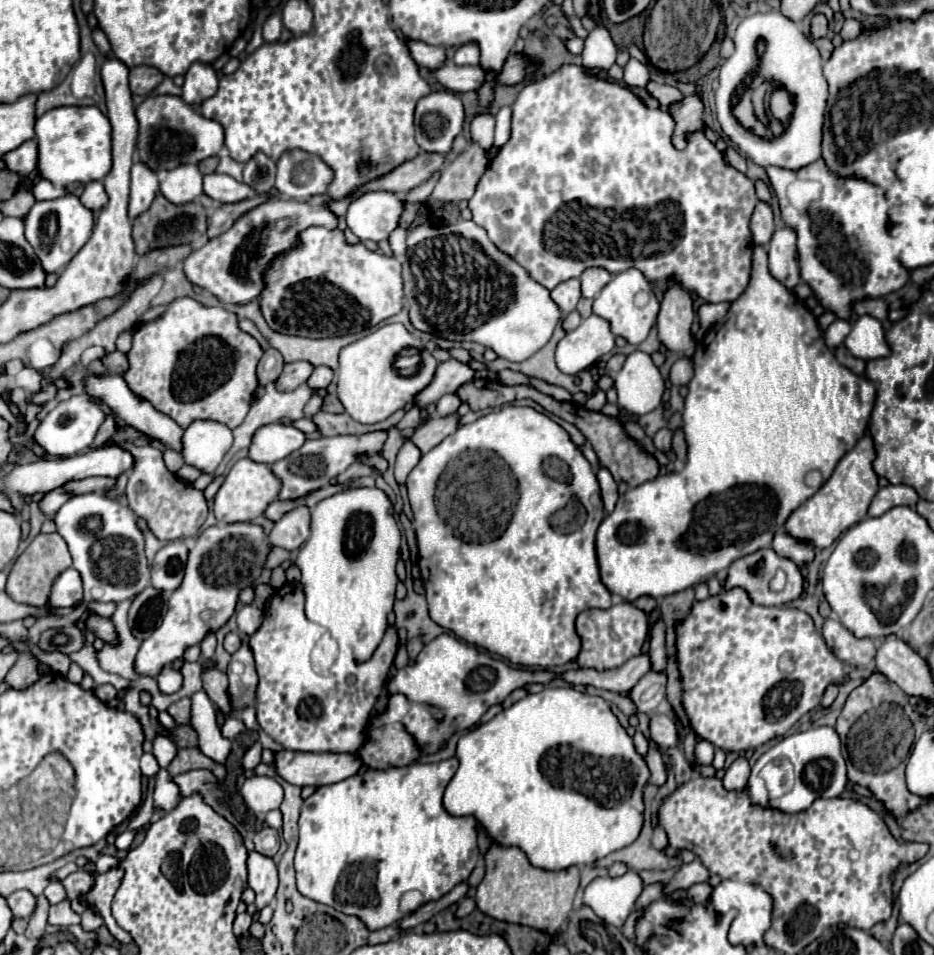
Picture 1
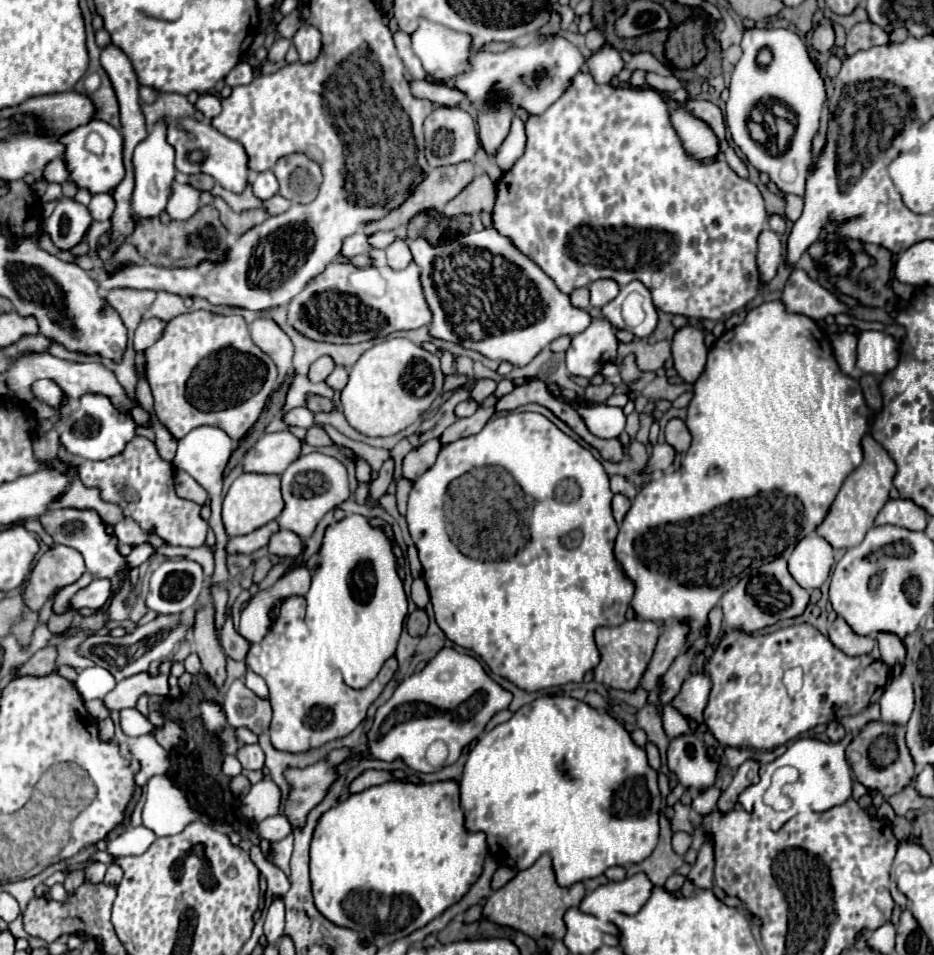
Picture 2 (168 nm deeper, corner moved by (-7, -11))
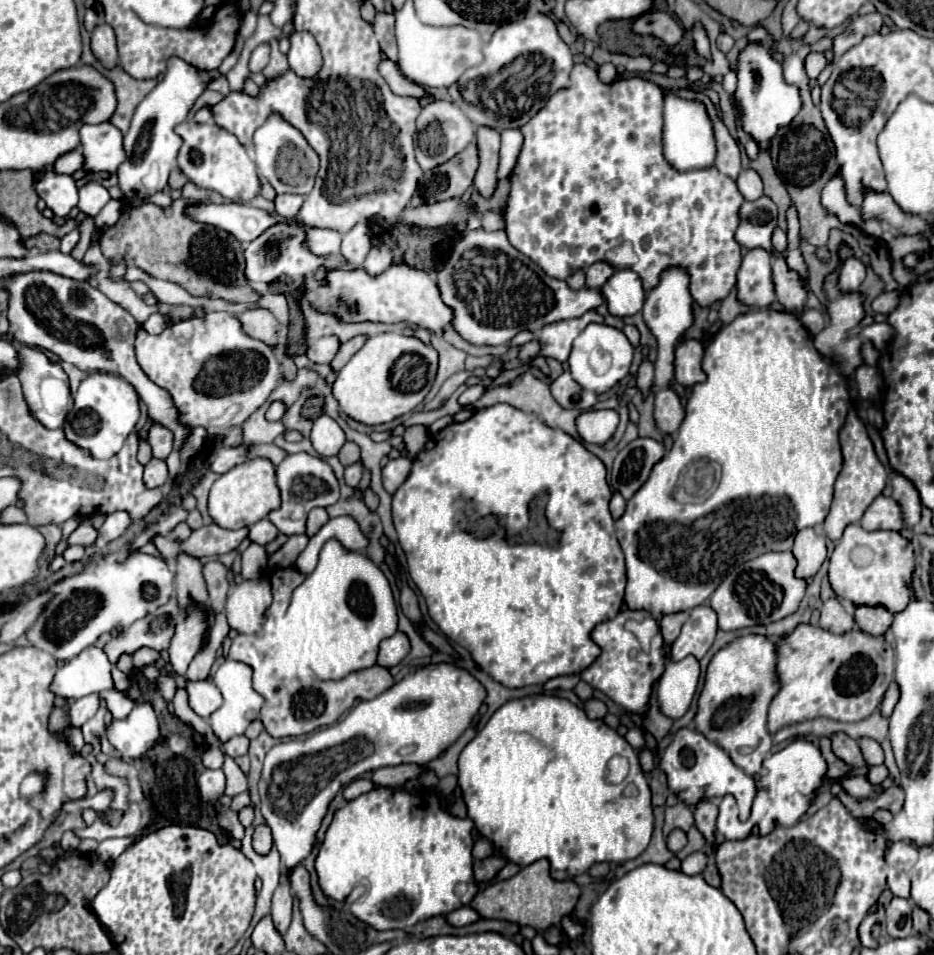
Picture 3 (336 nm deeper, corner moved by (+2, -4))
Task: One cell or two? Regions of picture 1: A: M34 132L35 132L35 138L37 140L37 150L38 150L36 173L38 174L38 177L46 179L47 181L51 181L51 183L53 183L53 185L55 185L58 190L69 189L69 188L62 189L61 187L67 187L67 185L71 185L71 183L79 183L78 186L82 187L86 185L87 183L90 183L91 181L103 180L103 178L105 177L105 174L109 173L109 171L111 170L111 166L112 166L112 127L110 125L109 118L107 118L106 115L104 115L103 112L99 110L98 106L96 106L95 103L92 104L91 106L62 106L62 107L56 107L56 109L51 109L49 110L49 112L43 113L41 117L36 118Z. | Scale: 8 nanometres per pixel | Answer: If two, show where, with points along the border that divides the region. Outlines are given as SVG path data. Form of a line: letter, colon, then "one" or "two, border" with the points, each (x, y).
A: one

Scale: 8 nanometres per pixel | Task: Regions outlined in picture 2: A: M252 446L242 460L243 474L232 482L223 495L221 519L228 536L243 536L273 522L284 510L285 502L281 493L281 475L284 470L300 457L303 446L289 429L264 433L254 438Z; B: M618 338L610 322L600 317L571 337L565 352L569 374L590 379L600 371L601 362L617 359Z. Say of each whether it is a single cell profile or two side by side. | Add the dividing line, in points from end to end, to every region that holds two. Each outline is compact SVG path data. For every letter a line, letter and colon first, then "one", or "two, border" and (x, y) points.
A: two, border (244, 473), (257, 472), (280, 475)
B: one

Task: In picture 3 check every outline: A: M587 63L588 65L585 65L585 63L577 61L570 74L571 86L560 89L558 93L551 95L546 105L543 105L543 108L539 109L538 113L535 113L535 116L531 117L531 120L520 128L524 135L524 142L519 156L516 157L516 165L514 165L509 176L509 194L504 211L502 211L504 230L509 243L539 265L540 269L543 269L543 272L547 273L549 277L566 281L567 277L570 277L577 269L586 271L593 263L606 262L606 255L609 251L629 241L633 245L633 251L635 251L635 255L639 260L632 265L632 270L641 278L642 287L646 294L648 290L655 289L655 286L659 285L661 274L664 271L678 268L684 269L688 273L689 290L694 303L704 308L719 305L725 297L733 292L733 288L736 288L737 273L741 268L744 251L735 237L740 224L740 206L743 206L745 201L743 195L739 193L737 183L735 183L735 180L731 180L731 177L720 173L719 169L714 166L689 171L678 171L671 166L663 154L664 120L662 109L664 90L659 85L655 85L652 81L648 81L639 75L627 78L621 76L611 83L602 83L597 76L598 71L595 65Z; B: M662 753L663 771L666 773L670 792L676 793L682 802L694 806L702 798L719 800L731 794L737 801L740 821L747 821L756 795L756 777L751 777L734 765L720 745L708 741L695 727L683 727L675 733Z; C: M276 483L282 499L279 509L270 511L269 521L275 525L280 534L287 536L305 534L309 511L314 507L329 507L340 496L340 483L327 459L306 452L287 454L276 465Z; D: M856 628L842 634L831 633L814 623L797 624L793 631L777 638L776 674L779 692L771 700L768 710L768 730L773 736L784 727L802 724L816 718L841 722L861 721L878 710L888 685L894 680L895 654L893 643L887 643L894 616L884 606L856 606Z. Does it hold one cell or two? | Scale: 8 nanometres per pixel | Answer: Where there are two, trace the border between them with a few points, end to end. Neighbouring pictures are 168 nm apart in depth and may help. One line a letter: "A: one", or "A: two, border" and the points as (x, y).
A: one
B: one
C: one
D: two, border (856, 627), (873, 635), (886, 636)

